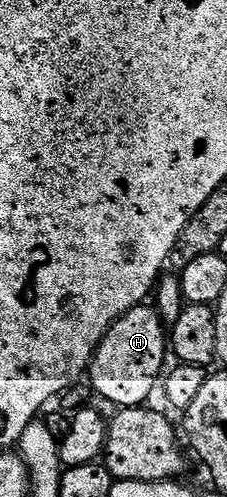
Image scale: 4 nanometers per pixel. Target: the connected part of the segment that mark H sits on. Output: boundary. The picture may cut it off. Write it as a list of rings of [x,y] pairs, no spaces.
[[[155,305],[132,306],[108,325],[108,331],[97,344],[96,351],[92,353],[92,361],[88,364],[86,378],[92,381],[93,388],[106,401],[113,402],[113,407],[143,406],[149,401],[147,398],[151,396],[152,389],[155,386],[157,389],[158,379],[165,369],[164,354],[166,358],[166,323],[160,313],[156,311]]]

